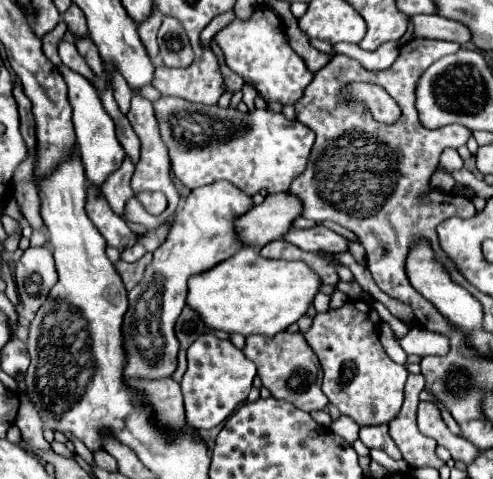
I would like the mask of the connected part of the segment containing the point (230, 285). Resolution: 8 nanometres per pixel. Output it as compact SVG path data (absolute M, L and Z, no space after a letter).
M242 247L238 253L228 257L226 261L214 265L212 269L192 275L188 279L188 297L186 305L200 315L200 319L216 331L226 331L226 333L240 333L244 337L258 333L266 337L274 337L276 333L284 331L290 323L298 321L306 311L308 305L312 303L314 295L318 293L320 279L316 279L314 271L308 269L306 263L300 261L274 261L274 259L264 259L260 253L252 247Z

